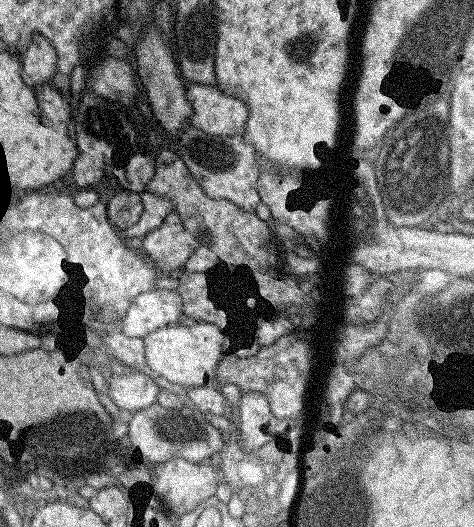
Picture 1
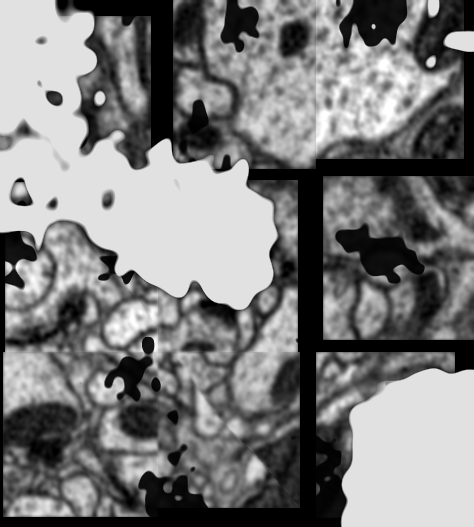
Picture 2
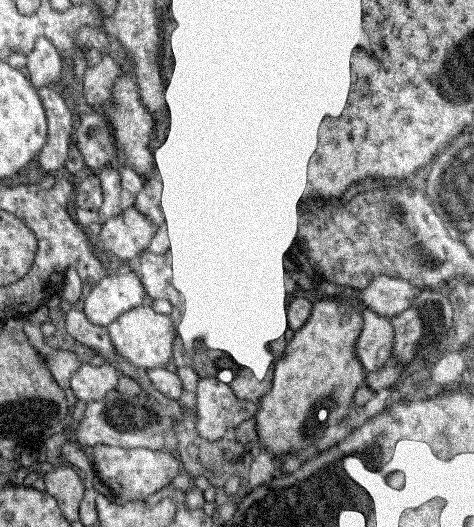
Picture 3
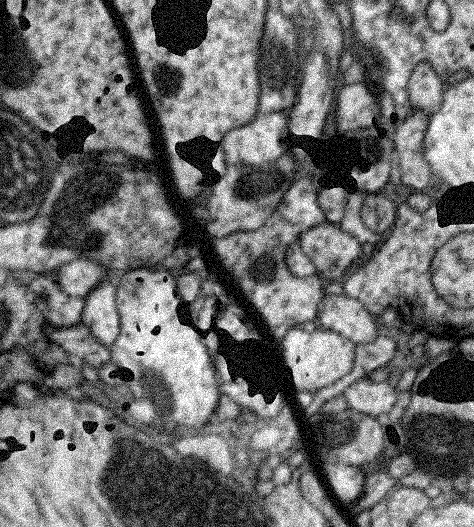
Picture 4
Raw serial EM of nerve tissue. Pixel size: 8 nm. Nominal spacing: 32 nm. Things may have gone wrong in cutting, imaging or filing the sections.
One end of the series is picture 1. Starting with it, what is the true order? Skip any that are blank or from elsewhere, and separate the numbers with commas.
1, 4, 2, 3

